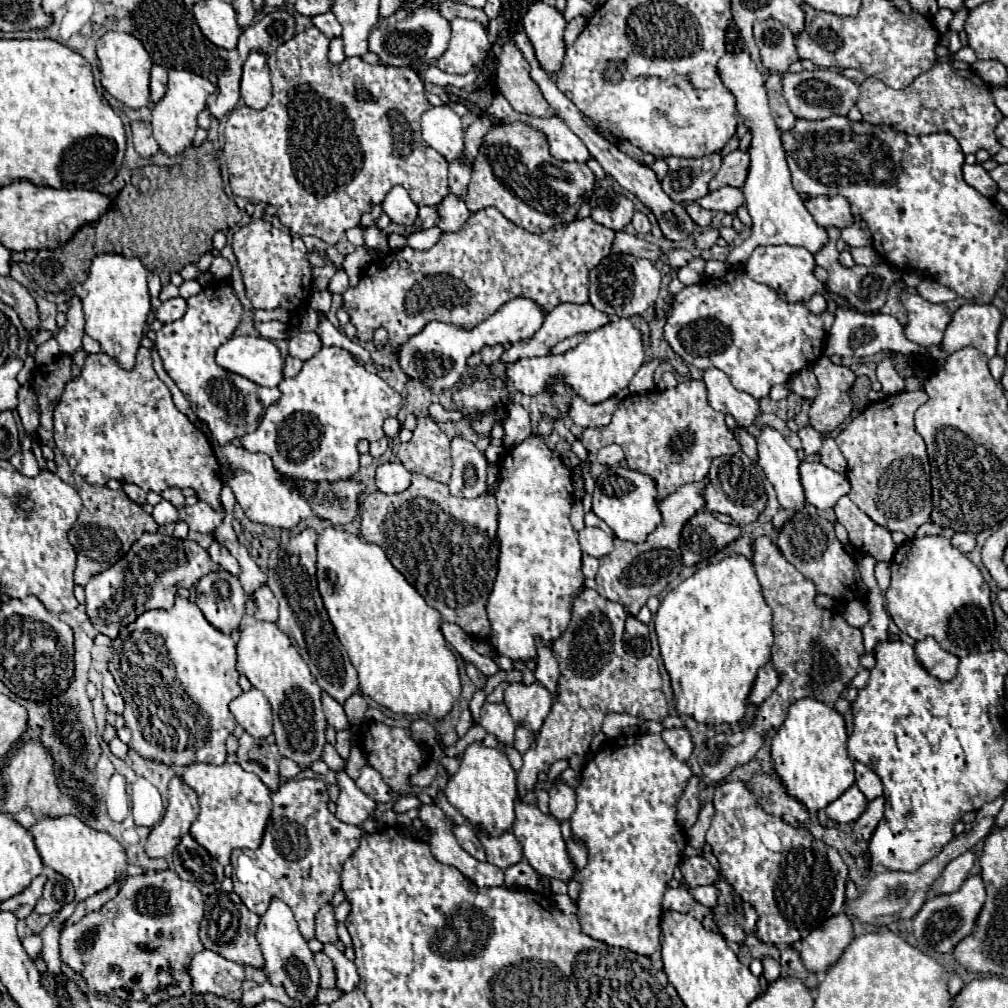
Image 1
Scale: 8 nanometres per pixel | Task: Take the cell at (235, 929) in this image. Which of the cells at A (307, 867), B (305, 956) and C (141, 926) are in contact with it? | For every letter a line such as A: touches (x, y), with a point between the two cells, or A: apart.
A: touches (245, 904)
B: touches (259, 944)
C: touches (200, 923)

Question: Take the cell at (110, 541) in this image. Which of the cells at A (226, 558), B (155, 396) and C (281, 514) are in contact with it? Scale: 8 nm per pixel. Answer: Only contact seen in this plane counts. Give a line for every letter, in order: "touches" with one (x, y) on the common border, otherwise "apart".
A: apart
B: touches (90, 483)
C: apart

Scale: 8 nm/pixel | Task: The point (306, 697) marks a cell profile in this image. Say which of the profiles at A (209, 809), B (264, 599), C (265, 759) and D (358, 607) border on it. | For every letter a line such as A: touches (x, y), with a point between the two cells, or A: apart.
A: apart
B: touches (265, 620)
C: touches (278, 749)
D: apart

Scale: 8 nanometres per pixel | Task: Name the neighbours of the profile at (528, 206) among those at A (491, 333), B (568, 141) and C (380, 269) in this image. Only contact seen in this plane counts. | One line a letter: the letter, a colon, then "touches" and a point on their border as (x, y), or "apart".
A: apart
B: touches (548, 147)
C: touches (520, 225)

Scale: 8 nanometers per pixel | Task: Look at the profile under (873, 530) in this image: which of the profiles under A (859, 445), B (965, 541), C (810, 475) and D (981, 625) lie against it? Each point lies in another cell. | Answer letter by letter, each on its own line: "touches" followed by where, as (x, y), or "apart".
A: touches (867, 515)
B: apart
C: touches (838, 499)
D: touches (894, 554)

